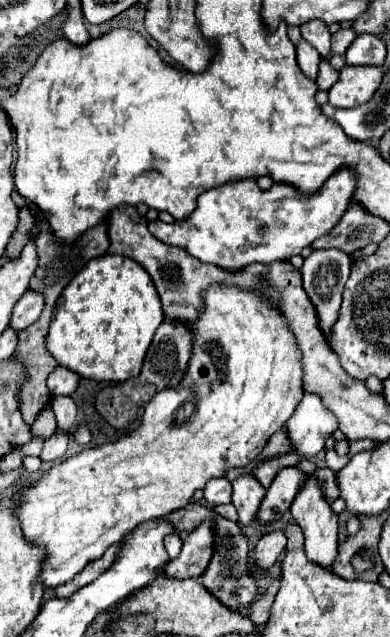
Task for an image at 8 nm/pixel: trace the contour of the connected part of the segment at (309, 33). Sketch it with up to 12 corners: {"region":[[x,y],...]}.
{"region":[[324,21],[304,23],[302,37],[322,57],[330,55],[330,31]]}

